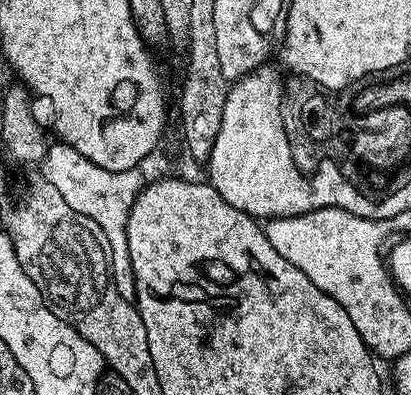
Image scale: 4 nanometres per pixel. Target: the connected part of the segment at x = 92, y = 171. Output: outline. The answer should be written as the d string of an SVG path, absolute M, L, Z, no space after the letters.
M53 143L46 146L46 153L41 160L41 175L45 180L51 177L49 183L61 191L61 199L73 207L87 221L95 225L104 233L107 229L107 221L113 217L115 207L119 209L119 191L127 191L127 206L133 209L139 194L145 188L145 180L139 174L138 168L117 171L105 171L105 167L97 167L85 155L78 153L76 149L62 143Z

